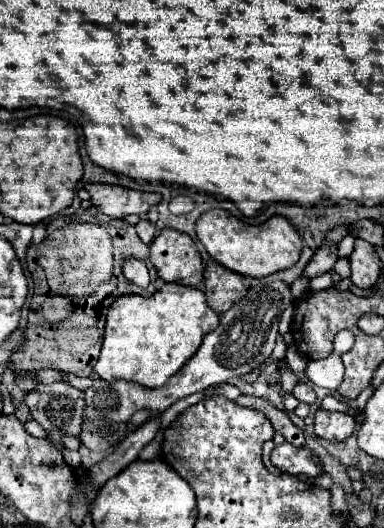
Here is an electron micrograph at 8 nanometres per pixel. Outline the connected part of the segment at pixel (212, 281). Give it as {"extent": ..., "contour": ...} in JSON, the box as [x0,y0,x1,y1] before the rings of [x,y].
{"extent":[201,262,247,314],"contour":[[[217,262],[207,264],[201,288],[207,296],[207,304],[217,314],[227,312],[235,302],[239,302],[247,294],[247,288],[243,284],[243,276],[223,268]]]}

